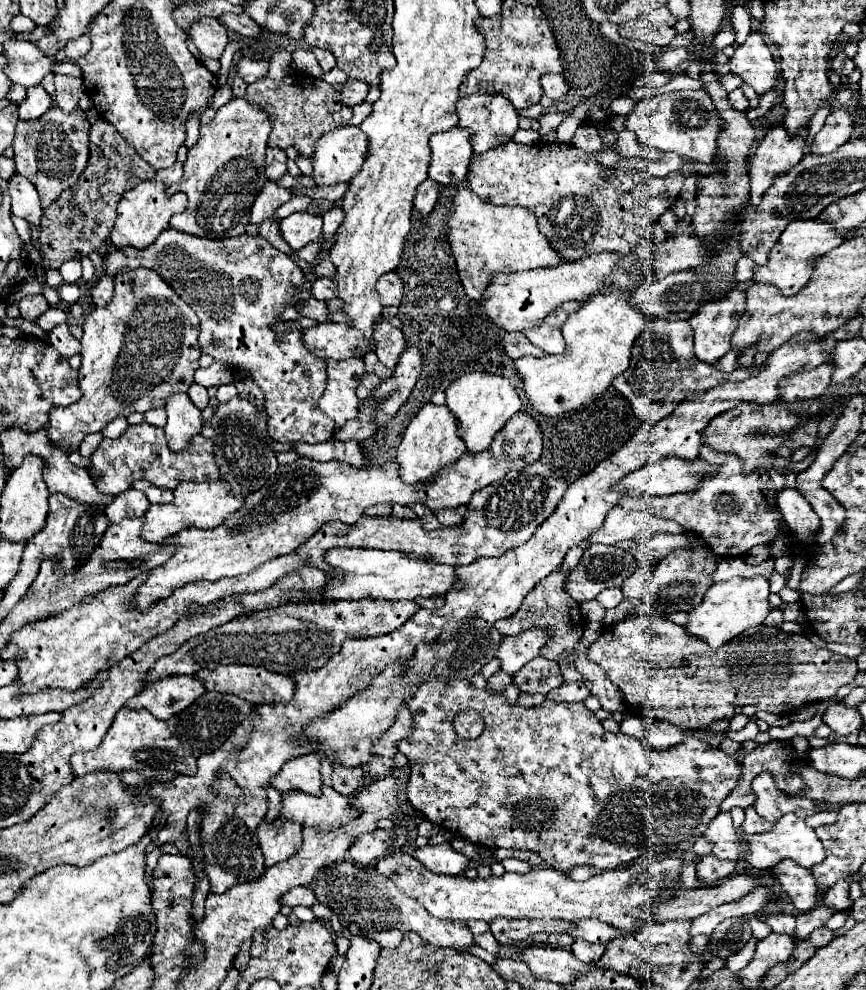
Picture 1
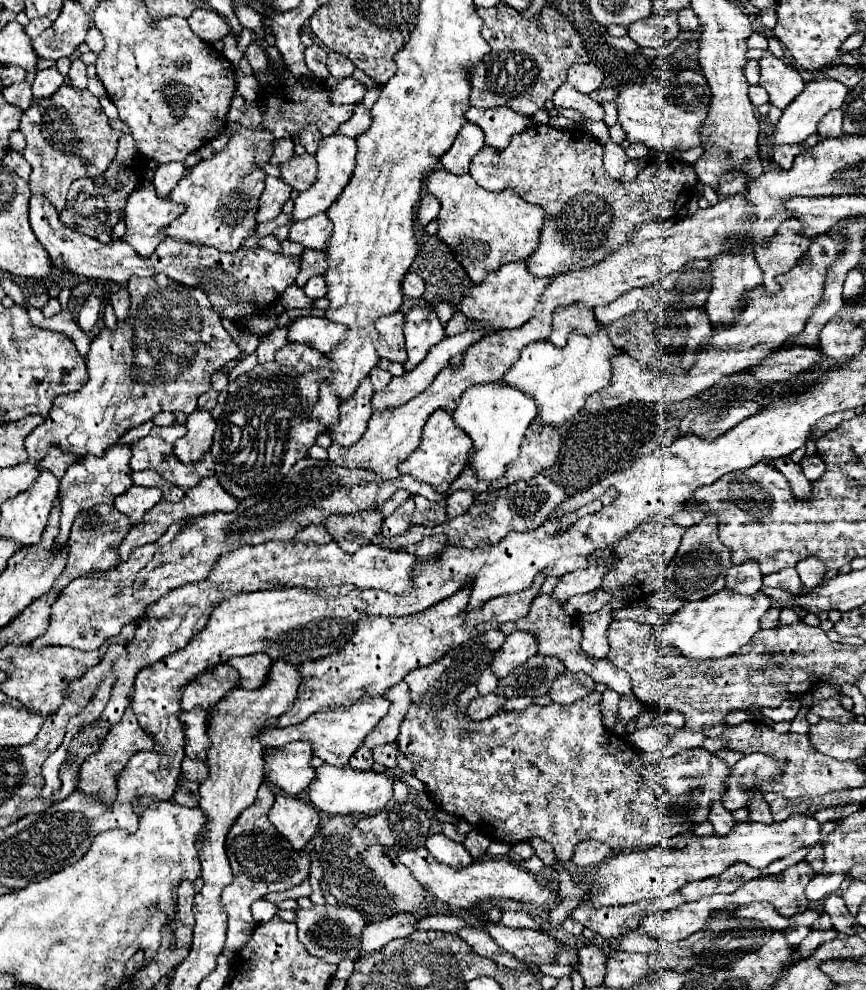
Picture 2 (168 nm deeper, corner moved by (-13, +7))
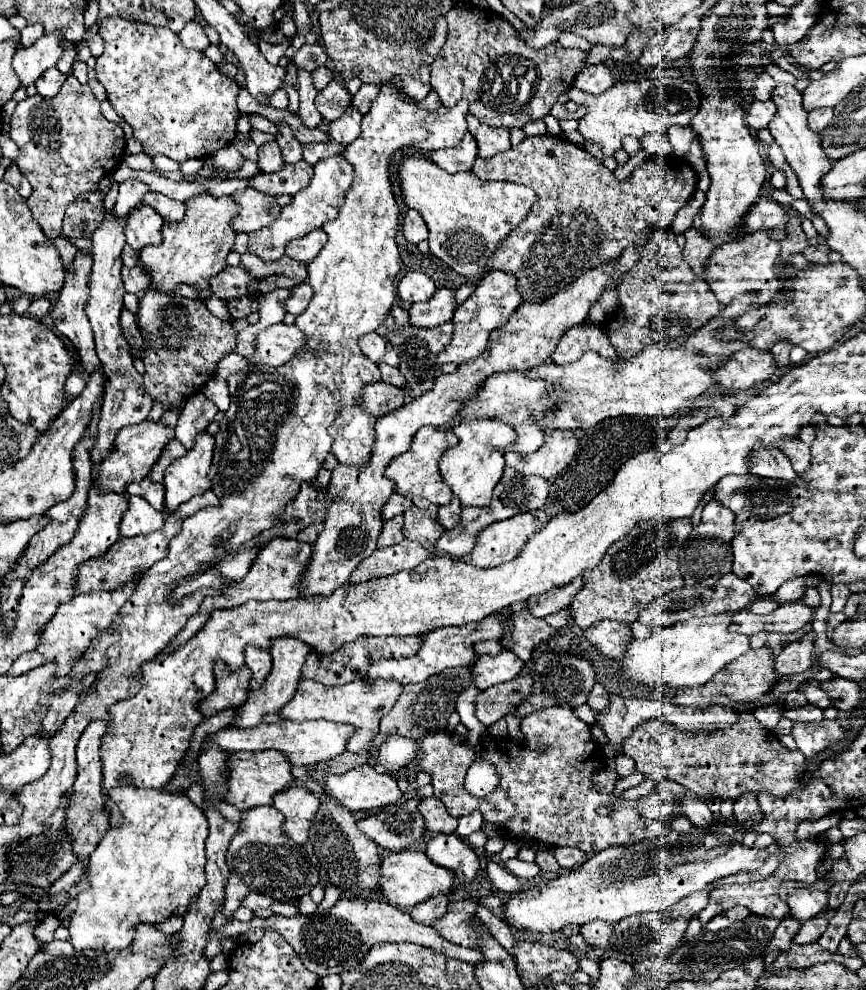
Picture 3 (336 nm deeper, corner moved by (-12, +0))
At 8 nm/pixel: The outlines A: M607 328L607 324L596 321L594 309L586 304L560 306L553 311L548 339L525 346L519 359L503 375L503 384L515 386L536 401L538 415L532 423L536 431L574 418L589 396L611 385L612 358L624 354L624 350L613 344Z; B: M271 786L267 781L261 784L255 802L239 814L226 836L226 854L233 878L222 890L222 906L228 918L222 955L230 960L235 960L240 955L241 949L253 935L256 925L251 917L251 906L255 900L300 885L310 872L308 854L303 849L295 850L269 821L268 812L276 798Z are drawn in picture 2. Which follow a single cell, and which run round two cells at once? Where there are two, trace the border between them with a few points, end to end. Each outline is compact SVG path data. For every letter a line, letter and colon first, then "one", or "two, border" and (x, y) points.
A: two, border (597, 321), (596, 328), (589, 333), (572, 330), (562, 347), (558, 347), (548, 338)
B: one

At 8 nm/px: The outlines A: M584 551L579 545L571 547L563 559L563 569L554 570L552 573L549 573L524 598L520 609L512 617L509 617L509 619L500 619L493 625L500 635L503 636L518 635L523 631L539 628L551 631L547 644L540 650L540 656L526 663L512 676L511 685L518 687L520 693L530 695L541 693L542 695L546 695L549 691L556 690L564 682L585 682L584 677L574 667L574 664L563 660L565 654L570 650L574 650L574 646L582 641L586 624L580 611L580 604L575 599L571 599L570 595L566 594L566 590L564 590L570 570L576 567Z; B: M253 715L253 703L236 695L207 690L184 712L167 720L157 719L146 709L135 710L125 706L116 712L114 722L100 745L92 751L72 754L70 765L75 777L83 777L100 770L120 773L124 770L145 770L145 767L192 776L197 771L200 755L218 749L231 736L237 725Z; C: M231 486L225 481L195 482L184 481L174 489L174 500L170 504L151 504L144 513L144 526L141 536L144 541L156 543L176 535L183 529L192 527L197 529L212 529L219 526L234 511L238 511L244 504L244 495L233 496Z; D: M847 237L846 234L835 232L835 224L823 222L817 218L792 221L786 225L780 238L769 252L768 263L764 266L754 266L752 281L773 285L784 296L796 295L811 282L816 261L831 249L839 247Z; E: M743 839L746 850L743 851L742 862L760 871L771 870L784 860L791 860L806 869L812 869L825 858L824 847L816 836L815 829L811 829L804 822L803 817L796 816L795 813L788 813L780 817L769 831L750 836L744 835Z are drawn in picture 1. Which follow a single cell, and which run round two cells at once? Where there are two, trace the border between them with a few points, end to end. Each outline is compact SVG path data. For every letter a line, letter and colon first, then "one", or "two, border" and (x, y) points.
A: two, border (540, 656), (554, 661), (559, 666), (561, 677), (565, 681)
B: one
C: one
D: one
E: one

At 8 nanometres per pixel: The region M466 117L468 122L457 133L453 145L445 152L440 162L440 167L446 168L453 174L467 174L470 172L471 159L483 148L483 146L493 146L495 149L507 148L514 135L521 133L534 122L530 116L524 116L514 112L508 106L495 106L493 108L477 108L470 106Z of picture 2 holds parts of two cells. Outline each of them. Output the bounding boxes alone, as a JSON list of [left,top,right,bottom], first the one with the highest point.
[[466,106,534,149],[439,122,485,174]]

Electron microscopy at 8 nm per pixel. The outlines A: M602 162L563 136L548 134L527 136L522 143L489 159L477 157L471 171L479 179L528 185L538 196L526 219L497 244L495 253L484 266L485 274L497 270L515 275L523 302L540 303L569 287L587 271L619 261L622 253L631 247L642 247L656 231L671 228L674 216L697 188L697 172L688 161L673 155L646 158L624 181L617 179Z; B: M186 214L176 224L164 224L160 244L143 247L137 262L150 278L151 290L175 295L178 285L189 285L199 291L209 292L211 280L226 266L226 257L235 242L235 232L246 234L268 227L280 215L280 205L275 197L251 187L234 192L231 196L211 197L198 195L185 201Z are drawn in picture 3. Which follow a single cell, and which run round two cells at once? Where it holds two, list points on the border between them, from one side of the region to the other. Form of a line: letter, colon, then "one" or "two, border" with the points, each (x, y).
A: one
B: two, border (231, 195), (233, 201), (239, 207), (229, 222), (229, 225), (235, 231)

